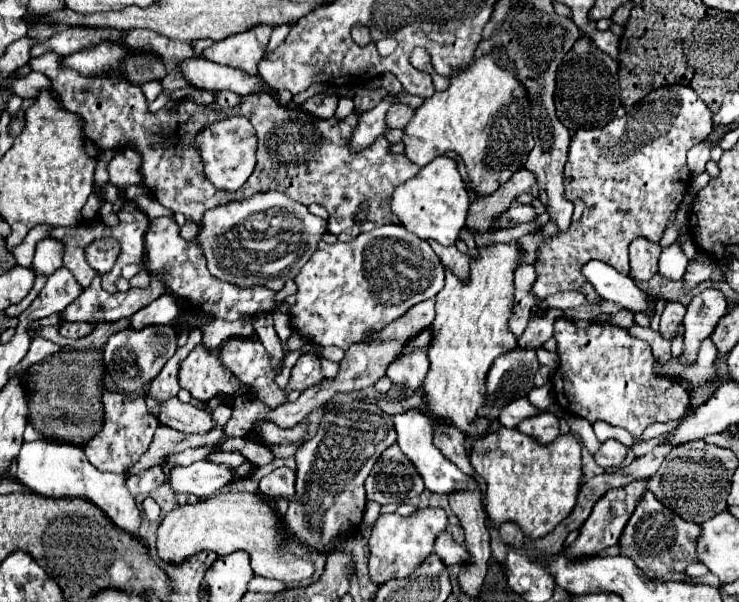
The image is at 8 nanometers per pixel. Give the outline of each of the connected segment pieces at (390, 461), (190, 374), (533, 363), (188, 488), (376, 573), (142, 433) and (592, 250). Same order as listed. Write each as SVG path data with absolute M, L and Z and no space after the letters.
M394 443L388 447L366 479L366 497L380 505L402 505L424 491L424 481L412 461Z
M198 345L180 365L180 387L190 391L198 401L210 401L218 393L242 395L246 385L222 367L218 355L212 355L204 345Z
M518 347L516 351L510 351L510 353L500 355L494 361L494 365L492 365L490 373L488 373L488 379L486 379L486 383L488 383L486 417L490 417L492 421L496 421L500 409L504 407L504 403L510 403L510 401L514 401L518 397L526 397L528 391L534 387L534 375L536 375L540 364L548 366L551 370L556 370L559 366L559 356L557 353L549 352L543 347L535 351L534 349L520 349Z
M198 461L188 467L176 467L170 475L170 487L174 493L186 493L196 495L200 499L214 495L232 479L236 477L236 471L228 465L212 463L212 461Z
M432 507L422 509L410 517L402 517L398 513L380 515L368 539L368 545L370 545L368 565L370 565L372 581L376 585L382 585L390 579L412 575L412 571L416 571L416 567L428 559L434 547L434 539L438 537L440 531L446 529L446 525L448 525L448 519L444 509L432 509Z
M104 391L104 411L106 411L104 427L92 441L84 445L84 453L96 469L110 473L124 473L124 469L132 465L132 461L138 461L144 449L148 449L152 435L158 427L158 421L154 415L148 413L144 397L132 399L120 393Z
M684 85L648 93L622 119L614 119L602 129L580 129L570 141L568 163L564 167L564 195L568 199L582 199L584 213L566 231L558 231L538 245L532 295L548 297L574 289L586 295L590 307L598 307L604 299L582 275L582 267L590 259L598 259L628 275L628 245L638 237L652 243L662 239L692 183L686 153L710 133L710 109L694 89Z

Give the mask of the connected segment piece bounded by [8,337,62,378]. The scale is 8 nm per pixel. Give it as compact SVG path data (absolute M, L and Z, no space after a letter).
M34 337L34 339L31 340L30 351L26 353L26 357L24 357L16 367L9 370L9 378L22 371L26 371L28 367L34 365L34 363L40 363L40 361L44 361L46 357L50 357L50 355L54 355L54 353L60 353L60 351L62 351L60 345L56 345L56 343L52 343L52 341L46 341L46 339L42 339L42 337Z

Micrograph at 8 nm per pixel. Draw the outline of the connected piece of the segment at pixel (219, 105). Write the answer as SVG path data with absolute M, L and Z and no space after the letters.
M228 90L219 91L216 93L216 99L212 105L208 105L212 111L218 111L218 109L223 109L227 107L233 107L240 102L241 97Z

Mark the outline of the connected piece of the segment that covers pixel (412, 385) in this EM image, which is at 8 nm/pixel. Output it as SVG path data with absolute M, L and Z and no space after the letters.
M412 349L410 353L402 353L400 357L396 357L386 375L390 377L390 381L398 387L404 387L408 393L418 391L426 373L430 369L430 361L424 349Z

